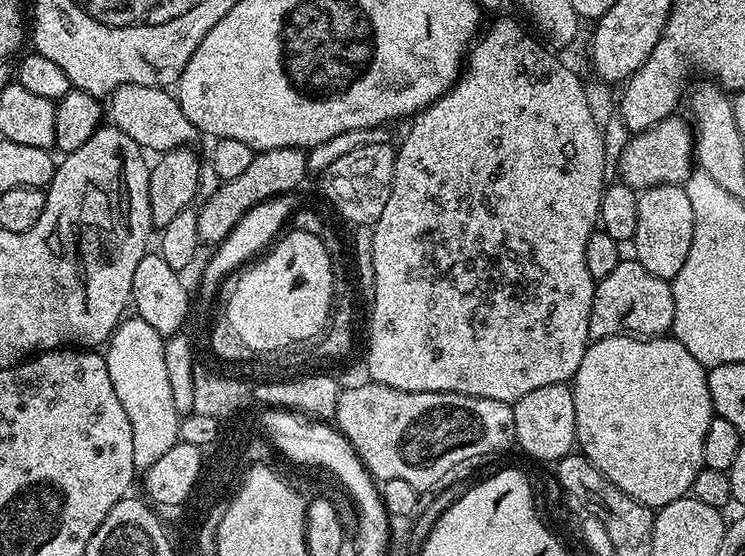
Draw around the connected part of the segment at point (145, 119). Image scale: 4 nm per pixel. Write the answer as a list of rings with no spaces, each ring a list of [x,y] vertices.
[[[120,84],[112,91],[106,104],[106,112],[111,123],[122,134],[134,138],[141,150],[147,150],[152,154],[169,152],[175,148],[195,145],[198,139],[196,127],[186,118],[179,99],[171,96],[171,91],[154,86],[142,86],[141,84]]]

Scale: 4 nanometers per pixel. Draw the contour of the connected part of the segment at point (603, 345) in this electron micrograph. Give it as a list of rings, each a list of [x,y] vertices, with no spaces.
[[[667,335],[655,338],[611,336],[610,338],[591,341],[586,354],[582,358],[582,366],[578,366],[576,375],[570,381],[570,387],[574,398],[576,443],[579,451],[587,456],[588,461],[599,472],[606,474],[606,478],[610,478],[610,482],[614,482],[614,486],[618,486],[618,490],[630,494],[630,498],[642,502],[653,510],[659,510],[662,506],[666,506],[670,502],[691,493],[694,478],[699,474],[700,469],[704,467],[702,442],[706,439],[706,430],[710,426],[714,413],[710,402],[707,371],[698,362],[698,358],[694,358],[694,354],[690,354],[690,350],[686,350],[686,346],[682,346],[677,340],[669,338]]]

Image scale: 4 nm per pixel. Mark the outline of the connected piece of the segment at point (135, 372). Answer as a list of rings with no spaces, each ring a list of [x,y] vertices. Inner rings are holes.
[[[139,318],[121,319],[107,341],[104,361],[110,370],[110,382],[114,382],[114,394],[118,394],[118,402],[122,402],[122,410],[126,410],[126,418],[130,418],[130,430],[134,430],[134,466],[138,470],[146,470],[166,454],[180,440],[181,413],[174,406],[174,394],[169,389],[170,378],[166,378],[166,358],[164,357],[165,337],[150,326],[150,322]]]

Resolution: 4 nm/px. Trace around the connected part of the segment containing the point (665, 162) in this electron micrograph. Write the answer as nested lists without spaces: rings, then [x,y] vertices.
[[[673,114],[650,126],[650,130],[635,133],[622,150],[619,179],[637,190],[659,184],[683,185],[694,171],[694,128],[685,120],[680,114]]]

